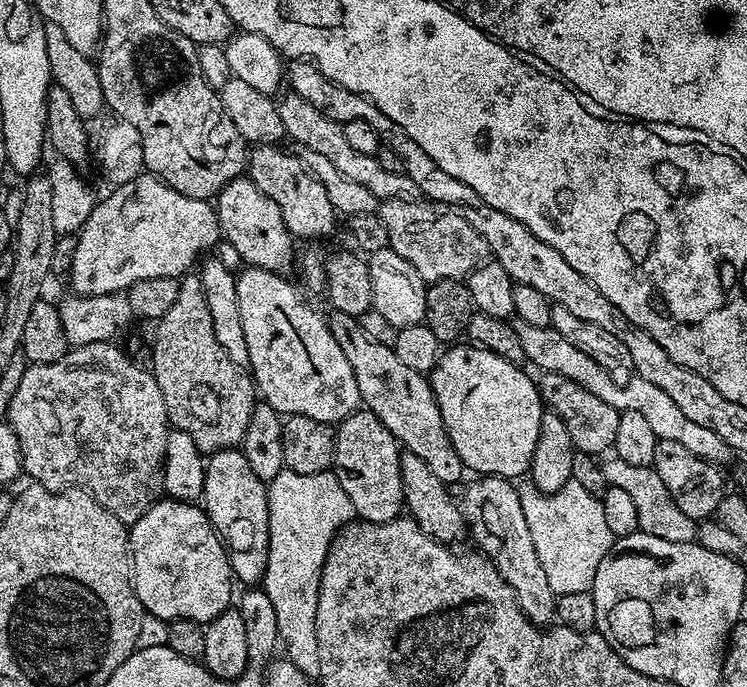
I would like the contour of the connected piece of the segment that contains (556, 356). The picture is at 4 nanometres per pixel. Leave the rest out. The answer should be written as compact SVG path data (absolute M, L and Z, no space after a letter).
M516 320L515 326L518 338L522 338L522 350L526 350L527 363L537 364L541 373L566 374L566 378L578 382L580 386L590 390L590 394L602 398L602 402L614 406L619 412L634 410L637 414L642 414L642 418L650 422L657 440L679 442L681 446L686 446L686 450L690 450L690 454L698 454L698 458L711 462L721 462L720 460L730 456L730 449L726 446L726 442L722 442L722 438L718 438L714 430L706 430L706 426L698 426L698 422L686 418L686 414L682 414L682 409L664 391L658 390L658 386L653 386L652 383L646 382L637 375L633 375L632 379L625 384L614 382L614 378L610 378L610 374L602 370L602 366L598 366L598 362L594 362L590 354L582 354L578 346L566 342L566 338L562 338L562 334L558 334L556 328L530 326L521 320Z

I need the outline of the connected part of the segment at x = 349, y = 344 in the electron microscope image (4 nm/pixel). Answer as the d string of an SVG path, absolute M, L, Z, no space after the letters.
M335 310L329 313L326 316L328 329L330 334L334 334L334 342L342 346L342 354L346 354L350 370L354 370L363 407L374 413L386 430L390 430L401 449L422 458L435 478L447 486L458 483L466 475L466 469L462 458L458 458L458 450L454 450L450 442L429 377L418 370L410 370L393 348L366 338L357 317Z

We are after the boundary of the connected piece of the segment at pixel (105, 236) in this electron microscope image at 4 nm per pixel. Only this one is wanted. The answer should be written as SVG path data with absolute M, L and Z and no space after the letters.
M138 175L124 185L113 187L109 192L101 204L100 201L93 203L88 221L81 226L75 237L71 291L77 296L112 296L116 292L123 293L133 288L146 278L183 277L191 273L197 261L211 253L222 240L216 209L209 201L186 198L186 194L178 194L178 190L166 186L156 176Z

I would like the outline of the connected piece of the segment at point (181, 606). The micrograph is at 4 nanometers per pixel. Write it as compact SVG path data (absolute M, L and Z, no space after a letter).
M171 498L157 499L128 528L128 549L132 551L132 584L145 613L163 620L193 620L199 624L209 624L218 614L222 614L233 603L232 584L234 577L216 527L210 522L207 512L199 503Z

